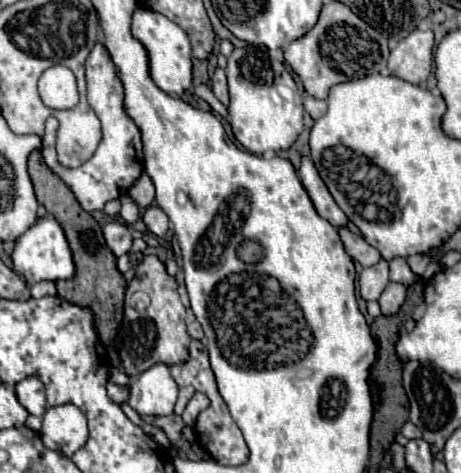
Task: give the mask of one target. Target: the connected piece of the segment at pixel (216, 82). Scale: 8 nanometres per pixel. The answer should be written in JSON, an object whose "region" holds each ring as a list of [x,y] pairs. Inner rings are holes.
{"region":[[[215,69],[213,77],[211,77],[211,89],[215,93],[215,97],[223,103],[229,105],[229,93],[227,93],[227,79],[225,79],[225,71],[223,69]]]}

